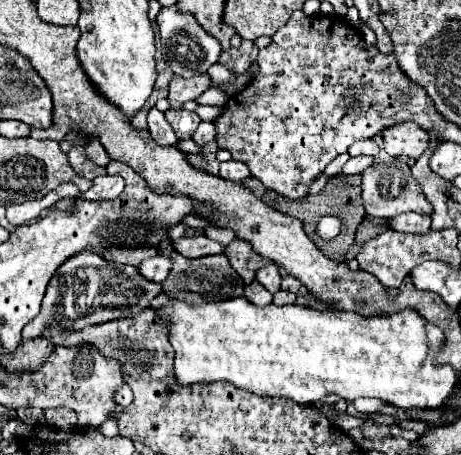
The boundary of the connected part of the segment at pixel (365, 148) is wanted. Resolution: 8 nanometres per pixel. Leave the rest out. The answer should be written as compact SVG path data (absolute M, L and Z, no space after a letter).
M361 140L349 146L349 154L351 156L359 156L359 154L367 154L367 156L377 156L379 154L379 146L375 140Z

